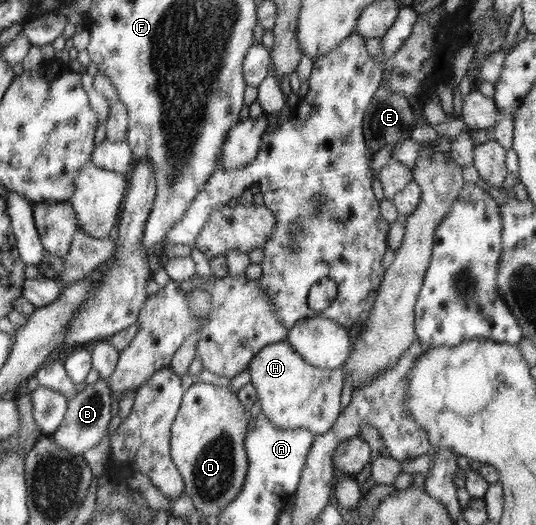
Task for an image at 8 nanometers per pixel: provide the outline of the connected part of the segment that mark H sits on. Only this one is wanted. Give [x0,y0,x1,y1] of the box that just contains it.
[249,341,345,436]

